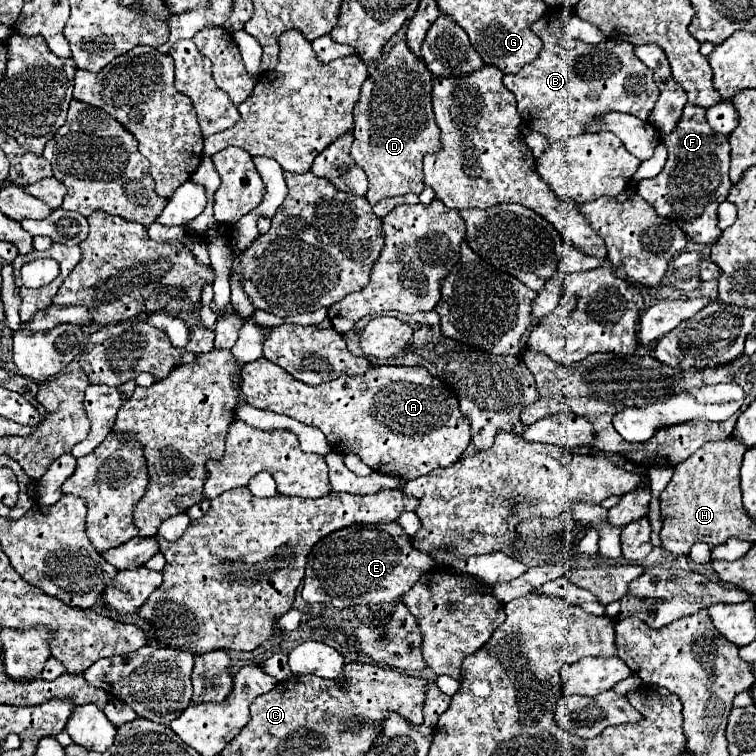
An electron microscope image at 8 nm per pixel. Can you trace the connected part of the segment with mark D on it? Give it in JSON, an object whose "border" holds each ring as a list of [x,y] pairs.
{"border":[[[398,41],[386,59],[376,63],[376,71],[368,75],[362,85],[360,99],[354,107],[354,143],[352,143],[352,159],[360,165],[368,175],[368,193],[366,199],[370,205],[376,205],[384,197],[396,197],[406,193],[420,193],[424,189],[422,175],[422,157],[424,153],[432,153],[440,149],[440,129],[434,121],[432,111],[432,73],[428,71],[424,59],[416,57],[406,41]]]}

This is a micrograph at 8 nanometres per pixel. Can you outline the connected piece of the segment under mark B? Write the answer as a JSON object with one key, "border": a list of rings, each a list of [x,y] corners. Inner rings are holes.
{"border":[[[570,5],[548,7],[548,13],[532,25],[532,31],[544,43],[538,59],[522,71],[504,75],[502,79],[516,95],[518,113],[524,125],[542,133],[550,143],[584,133],[592,119],[608,115],[608,111],[630,113],[646,121],[660,97],[652,71],[636,57],[632,43],[604,41],[590,45],[568,37],[562,21],[570,9]]]}

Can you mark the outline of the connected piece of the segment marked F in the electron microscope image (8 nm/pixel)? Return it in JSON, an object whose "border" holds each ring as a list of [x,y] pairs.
{"border":[[[686,105],[684,115],[672,133],[662,135],[668,147],[668,161],[660,175],[638,183],[638,195],[642,195],[662,217],[672,219],[682,231],[702,245],[712,245],[720,239],[716,209],[720,199],[726,199],[732,187],[728,177],[730,145],[724,135],[714,133],[706,123],[706,111],[696,105]]]}

